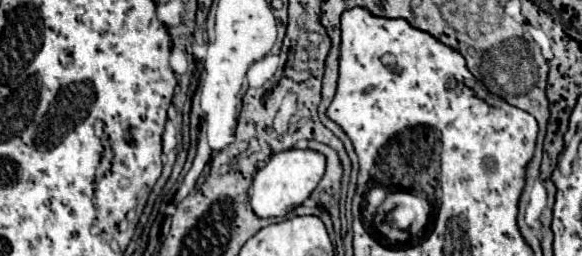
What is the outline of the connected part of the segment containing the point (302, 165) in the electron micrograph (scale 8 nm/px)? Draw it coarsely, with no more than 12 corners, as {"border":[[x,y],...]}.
{"border":[[285,150],[249,188],[261,218],[287,216],[325,174],[315,150]]}

